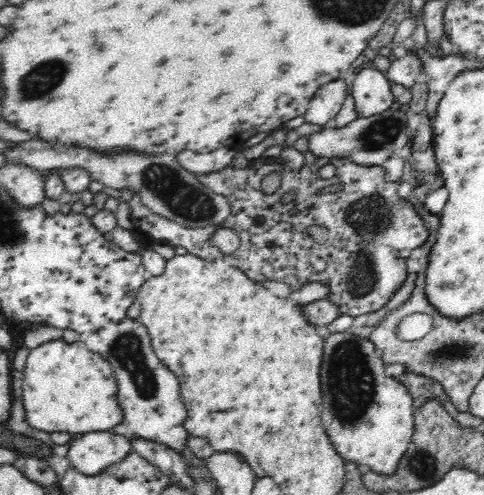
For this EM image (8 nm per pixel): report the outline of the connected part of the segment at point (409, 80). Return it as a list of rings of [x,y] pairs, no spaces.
[[[406,49],[402,58],[392,58],[386,77],[410,89],[424,72],[426,72],[426,61],[420,55],[420,50]]]

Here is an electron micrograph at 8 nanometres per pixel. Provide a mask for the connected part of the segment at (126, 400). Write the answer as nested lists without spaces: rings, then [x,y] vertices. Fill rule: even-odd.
[[[126,316],[124,320],[110,322],[92,334],[82,334],[79,340],[84,342],[88,350],[100,354],[112,366],[117,380],[117,403],[122,418],[110,431],[128,439],[134,436],[156,439],[176,447],[182,453],[189,433],[184,426],[188,410],[180,394],[180,380],[176,372],[156,356],[148,330],[140,318]]]

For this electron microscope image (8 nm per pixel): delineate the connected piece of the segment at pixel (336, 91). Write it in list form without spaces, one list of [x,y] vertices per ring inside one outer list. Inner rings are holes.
[[[343,78],[324,85],[312,97],[310,108],[304,114],[308,122],[328,124],[340,112],[348,96],[348,86]]]

